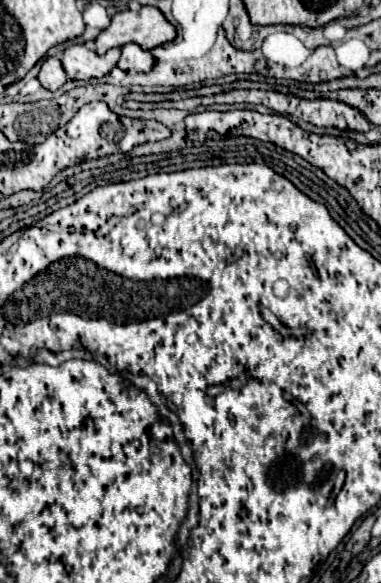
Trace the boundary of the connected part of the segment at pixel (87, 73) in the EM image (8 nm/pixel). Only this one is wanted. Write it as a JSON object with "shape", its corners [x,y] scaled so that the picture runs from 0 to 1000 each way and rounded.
{"shape":[[[189,75],[168,86],[163,110],[189,137],[236,137],[289,127],[294,117],[310,110],[310,99],[315,99],[315,82],[294,82],[273,96],[257,96],[252,89],[231,86],[220,75]]]}

